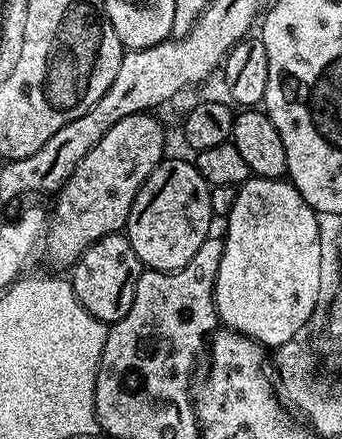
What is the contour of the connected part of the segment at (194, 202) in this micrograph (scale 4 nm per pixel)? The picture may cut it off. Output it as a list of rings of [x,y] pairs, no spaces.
[[[174,157],[171,161],[170,158],[163,159],[157,165],[150,178],[140,187],[124,226],[124,235],[132,243],[132,251],[136,251],[143,266],[154,271],[173,271],[182,269],[194,258],[206,238],[211,236],[210,224],[216,221],[210,198],[211,188],[212,186],[200,175],[193,160],[181,161],[180,158]]]

